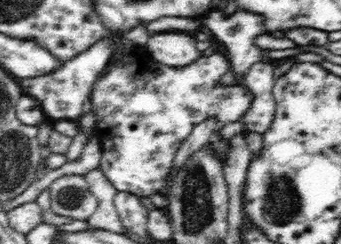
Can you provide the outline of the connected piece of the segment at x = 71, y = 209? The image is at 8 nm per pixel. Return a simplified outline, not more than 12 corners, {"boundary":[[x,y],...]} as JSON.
{"boundary":[[64,175],[49,186],[51,209],[87,220],[98,199],[84,175]]}

